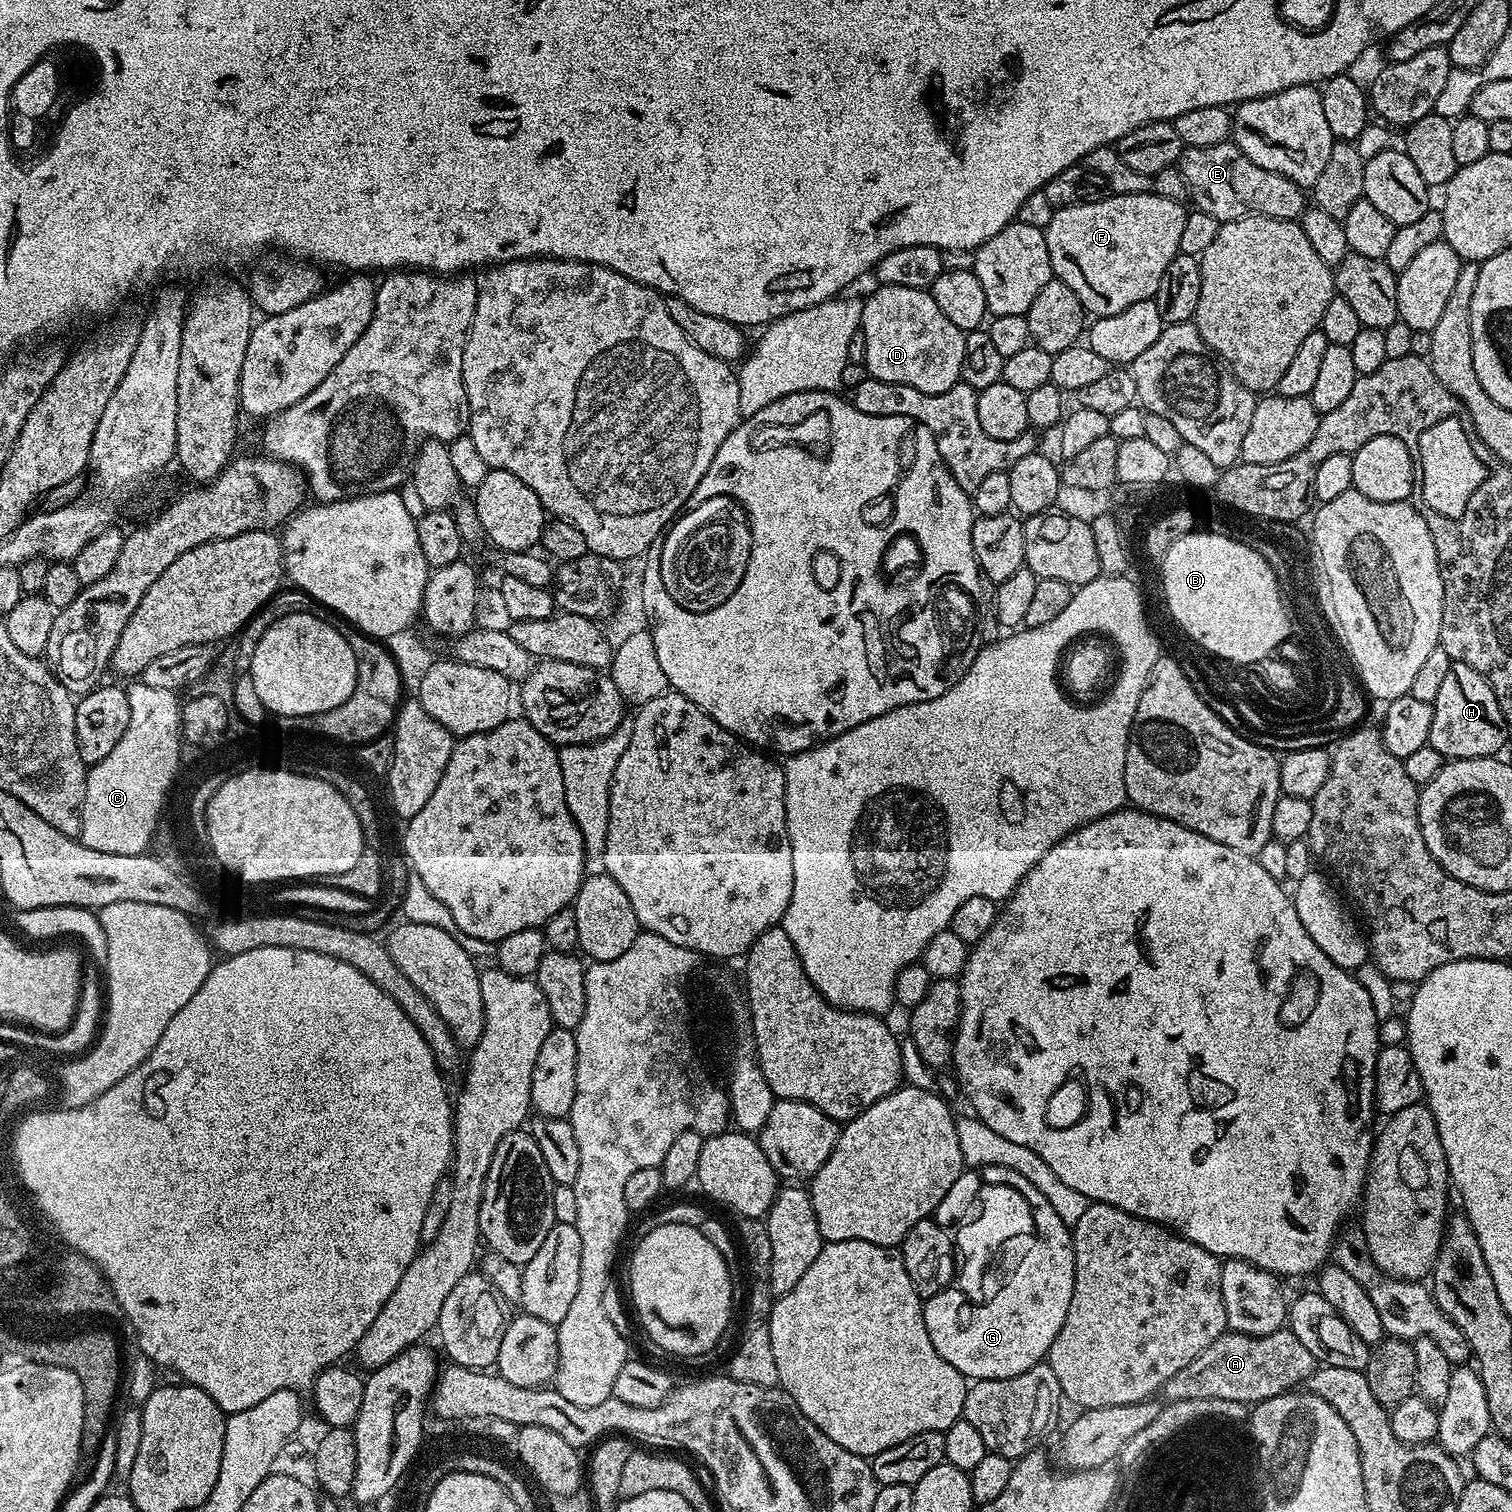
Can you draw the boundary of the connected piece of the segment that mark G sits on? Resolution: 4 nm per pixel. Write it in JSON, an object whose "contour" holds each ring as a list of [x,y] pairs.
{"contour":[[[986,1166],[984,1180],[992,1180],[992,1184],[1016,1184],[1016,1188],[1032,1200],[1036,1224],[1040,1224],[1040,1244],[1028,1252],[1028,1260],[1020,1264],[1020,1272],[1012,1276],[1012,1284],[1008,1284],[988,1308],[968,1308],[968,1299],[956,1286],[949,1286],[923,1301],[926,1334],[930,1334],[934,1350],[972,1382],[1014,1378],[1047,1357],[1054,1338],[1058,1338],[1062,1330],[1062,1322],[1066,1322],[1076,1273],[1072,1230],[1058,1218],[1054,1206],[1050,1206],[1022,1174],[1014,1174],[1014,1170]]]}

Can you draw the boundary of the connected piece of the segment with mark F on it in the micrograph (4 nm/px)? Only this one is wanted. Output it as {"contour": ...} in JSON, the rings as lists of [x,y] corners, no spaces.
{"contour":[[[1155,191],[1143,192],[1142,194],[1108,194],[1105,200],[1086,200],[1067,204],[1065,208],[1055,209],[1050,218],[1050,226],[1043,228],[1053,277],[1062,281],[1066,286],[1070,286],[1070,290],[1074,290],[1074,294],[1078,294],[1085,313],[1091,314],[1093,317],[1118,314],[1122,310],[1126,310],[1126,306],[1134,306],[1134,302],[1153,299],[1158,290],[1158,282],[1162,282],[1162,274],[1166,274],[1166,266],[1170,266],[1174,257],[1181,255],[1182,226],[1186,226],[1186,218],[1188,217],[1185,205],[1174,202],[1170,198],[1157,196]]]}

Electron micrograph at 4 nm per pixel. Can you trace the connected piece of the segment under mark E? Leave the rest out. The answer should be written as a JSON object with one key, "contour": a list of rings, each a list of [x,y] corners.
{"contour":[[[1225,142],[1218,146],[1185,147],[1178,167],[1182,178],[1186,178],[1191,203],[1196,203],[1193,205],[1199,211],[1210,214],[1215,220],[1223,222],[1243,216],[1269,216],[1299,221],[1304,215],[1305,189],[1282,174],[1274,174],[1274,170],[1254,166],[1237,144]]]}

